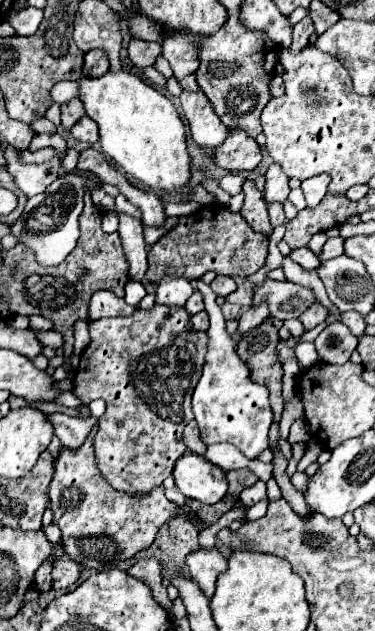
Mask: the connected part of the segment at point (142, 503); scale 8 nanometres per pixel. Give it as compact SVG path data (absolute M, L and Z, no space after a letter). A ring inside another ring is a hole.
M96 429L80 449L60 451L56 473L50 483L50 509L54 511L54 523L62 529L66 555L86 569L100 569L104 565L120 563L134 557L138 551L148 549L158 529L180 513L180 507L166 499L162 485L150 491L144 499L116 491L102 477L96 465L94 433Z

